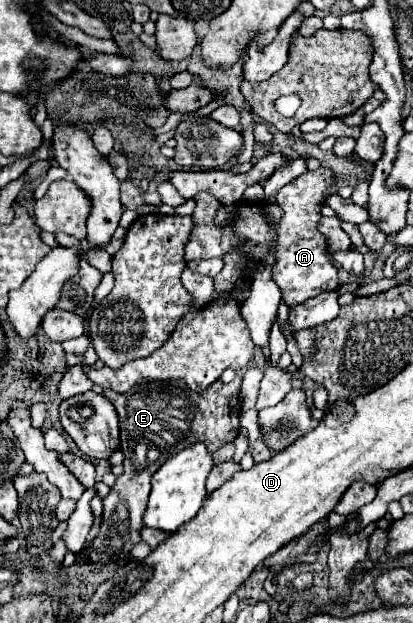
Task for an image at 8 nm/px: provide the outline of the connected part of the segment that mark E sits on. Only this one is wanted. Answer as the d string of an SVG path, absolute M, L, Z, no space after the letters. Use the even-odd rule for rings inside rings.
M235 378L229 384L213 382L203 394L191 392L181 380L149 382L131 388L125 394L113 390L103 390L103 396L115 406L121 426L121 452L125 454L125 474L117 478L117 484L111 488L111 494L103 500L103 522L101 530L109 530L109 536L95 536L91 546L85 550L85 558L97 560L107 558L115 562L115 556L129 554L135 544L141 542L143 514L147 508L147 498L151 490L151 476L155 470L187 448L193 442L203 442L209 452L215 452L227 442L233 442L239 434L239 398L241 378Z

